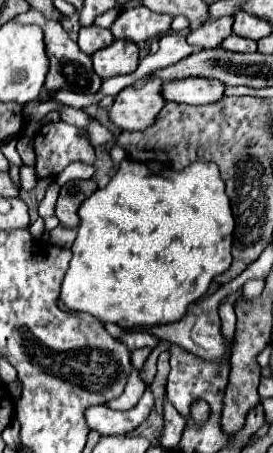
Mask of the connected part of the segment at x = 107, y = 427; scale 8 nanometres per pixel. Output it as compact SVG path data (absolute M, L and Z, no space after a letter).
M145 390L137 406L131 410L125 410L125 412L111 410L107 404L89 406L85 410L85 420L87 420L87 426L91 430L97 430L101 436L129 434L149 416L151 408L153 408L153 396L151 396L151 390Z

